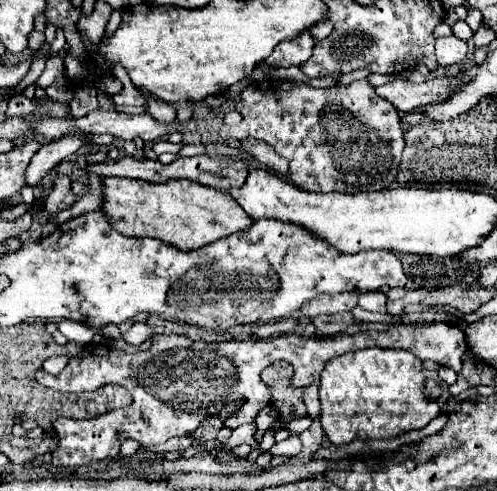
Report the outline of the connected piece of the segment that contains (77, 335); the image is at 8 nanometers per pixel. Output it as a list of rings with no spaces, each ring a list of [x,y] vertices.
[[[63,320],[59,324],[59,332],[67,340],[73,340],[77,344],[89,344],[95,338],[95,330],[93,328],[89,328],[87,324],[81,324],[81,322],[71,322],[71,320]]]

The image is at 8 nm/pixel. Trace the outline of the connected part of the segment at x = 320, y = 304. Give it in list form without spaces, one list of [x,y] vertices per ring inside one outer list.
[[[345,292],[345,294],[337,294],[337,296],[317,296],[301,308],[301,314],[307,318],[315,318],[321,314],[347,312],[347,310],[353,310],[357,306],[357,298],[359,296],[353,292]]]

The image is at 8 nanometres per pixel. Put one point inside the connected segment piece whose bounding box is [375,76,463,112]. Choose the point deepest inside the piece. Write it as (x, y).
(404, 95)

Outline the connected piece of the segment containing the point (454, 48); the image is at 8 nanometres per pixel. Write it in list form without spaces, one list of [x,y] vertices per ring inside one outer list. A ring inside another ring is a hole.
[[[457,36],[437,38],[435,42],[435,56],[439,60],[439,66],[453,66],[461,64],[467,56],[467,42],[459,40]]]

